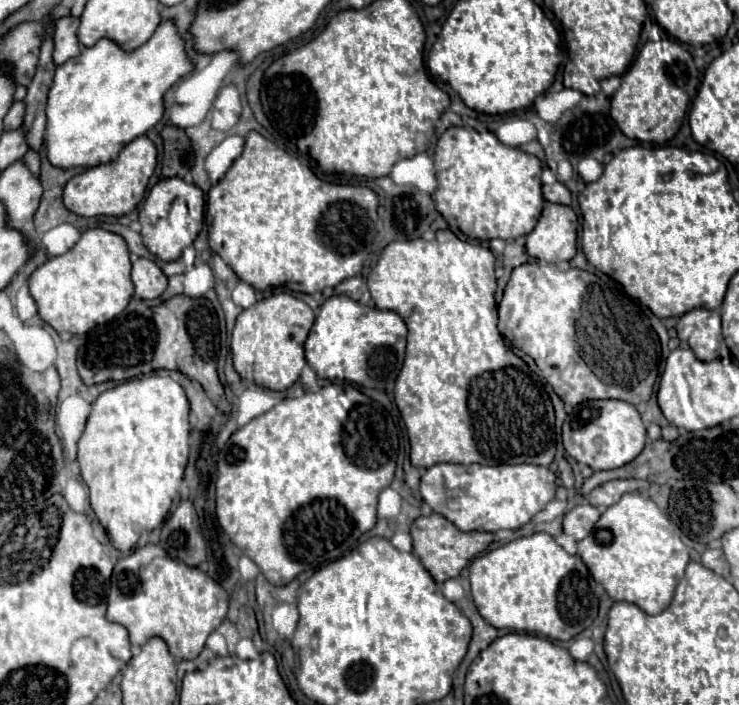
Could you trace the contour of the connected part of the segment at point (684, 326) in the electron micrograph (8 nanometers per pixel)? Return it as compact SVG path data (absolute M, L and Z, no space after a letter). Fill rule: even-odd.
M696 308L680 316L676 324L678 338L682 346L688 346L694 350L698 360L714 360L716 350L720 346L722 334L720 334L720 312L718 310L706 310Z

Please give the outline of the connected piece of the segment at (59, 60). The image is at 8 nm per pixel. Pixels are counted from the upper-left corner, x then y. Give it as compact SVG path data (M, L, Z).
M66 16L56 20L54 24L54 34L52 34L52 42L54 42L54 64L64 64L66 60L74 58L80 54L80 42L76 38L76 30L78 30L78 18Z

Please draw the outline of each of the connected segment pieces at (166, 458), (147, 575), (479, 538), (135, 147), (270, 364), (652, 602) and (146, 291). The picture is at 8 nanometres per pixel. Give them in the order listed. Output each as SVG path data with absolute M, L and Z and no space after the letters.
M144 376L122 382L102 392L92 404L86 430L78 440L78 464L90 490L92 510L116 550L132 550L144 532L152 532L166 520L188 462L189 412L182 386L168 376Z
M146 544L116 562L110 578L108 612L110 622L122 624L130 632L130 644L142 646L148 638L162 638L178 660L196 658L210 632L214 632L228 612L228 594L202 570L172 560L160 546Z
M430 514L430 516L422 516L422 518L414 520L410 534L414 540L414 556L420 558L420 562L430 572L430 576L434 578L436 584L442 584L448 578L456 578L460 574L460 570L476 554L482 554L488 548L488 544L492 542L492 534L488 534L488 532L466 534L466 532L458 530L450 520L446 520L440 514Z
M134 138L122 148L118 160L88 168L84 174L74 176L64 188L64 204L78 216L124 216L130 214L144 198L148 180L156 168L156 146L150 138Z
M288 292L274 294L256 302L252 308L242 310L242 314L236 318L236 328L232 334L232 358L236 372L244 380L270 390L290 388L306 366L304 342L312 324L312 308Z
M626 494L614 506L606 508L598 524L590 532L590 536L578 542L578 556L588 566L592 578L604 586L604 590L614 602L616 600L632 602L640 606L646 614L660 614L668 608L674 596L676 584L684 576L684 568L690 560L688 548L682 544L680 536L674 534L672 522L668 520L668 516L650 498L644 498L640 494Z
M138 258L132 264L132 282L134 282L134 296L140 300L154 300L158 298L166 286L168 278L156 266L156 262L148 258Z

